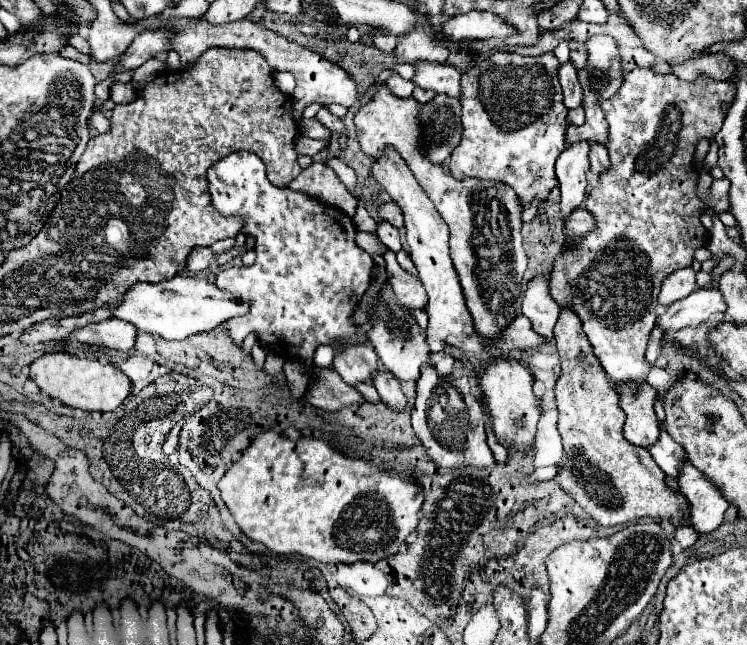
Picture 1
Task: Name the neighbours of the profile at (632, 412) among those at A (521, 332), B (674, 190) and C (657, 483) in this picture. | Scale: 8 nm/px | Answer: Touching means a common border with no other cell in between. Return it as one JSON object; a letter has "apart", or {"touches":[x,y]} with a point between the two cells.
{"A":"apart","B":{"touches":[631,388]},"C":{"touches":[624,421]}}

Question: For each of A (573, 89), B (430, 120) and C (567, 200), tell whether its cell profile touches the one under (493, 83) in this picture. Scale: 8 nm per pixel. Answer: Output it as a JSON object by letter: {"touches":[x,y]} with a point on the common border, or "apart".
{"A":{"touches":[561,88]},"B":{"touches":[462,130]},"C":{"touches":[554,166]}}

